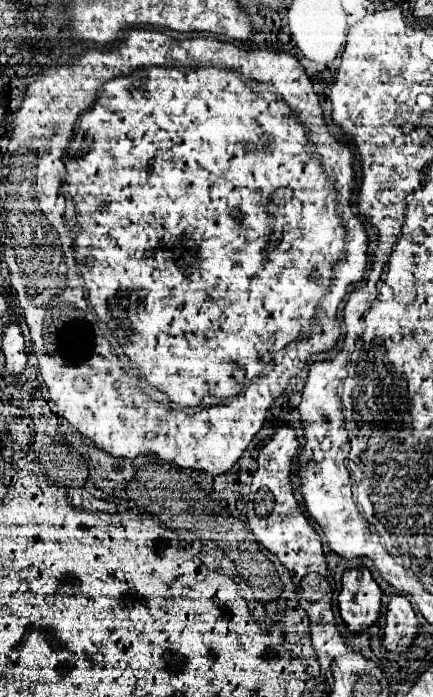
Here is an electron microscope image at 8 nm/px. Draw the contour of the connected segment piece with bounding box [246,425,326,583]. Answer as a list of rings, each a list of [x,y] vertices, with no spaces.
[[[290,425],[275,428],[275,434],[258,455],[258,471],[252,479],[250,501],[246,507],[248,525],[256,535],[256,541],[262,543],[270,553],[274,553],[280,563],[292,573],[292,579],[298,583],[306,573],[326,575],[326,557],[322,551],[322,541],[318,531],[312,527],[308,517],[300,511],[298,501],[294,499],[292,487],[292,463],[298,451],[296,431]]]

